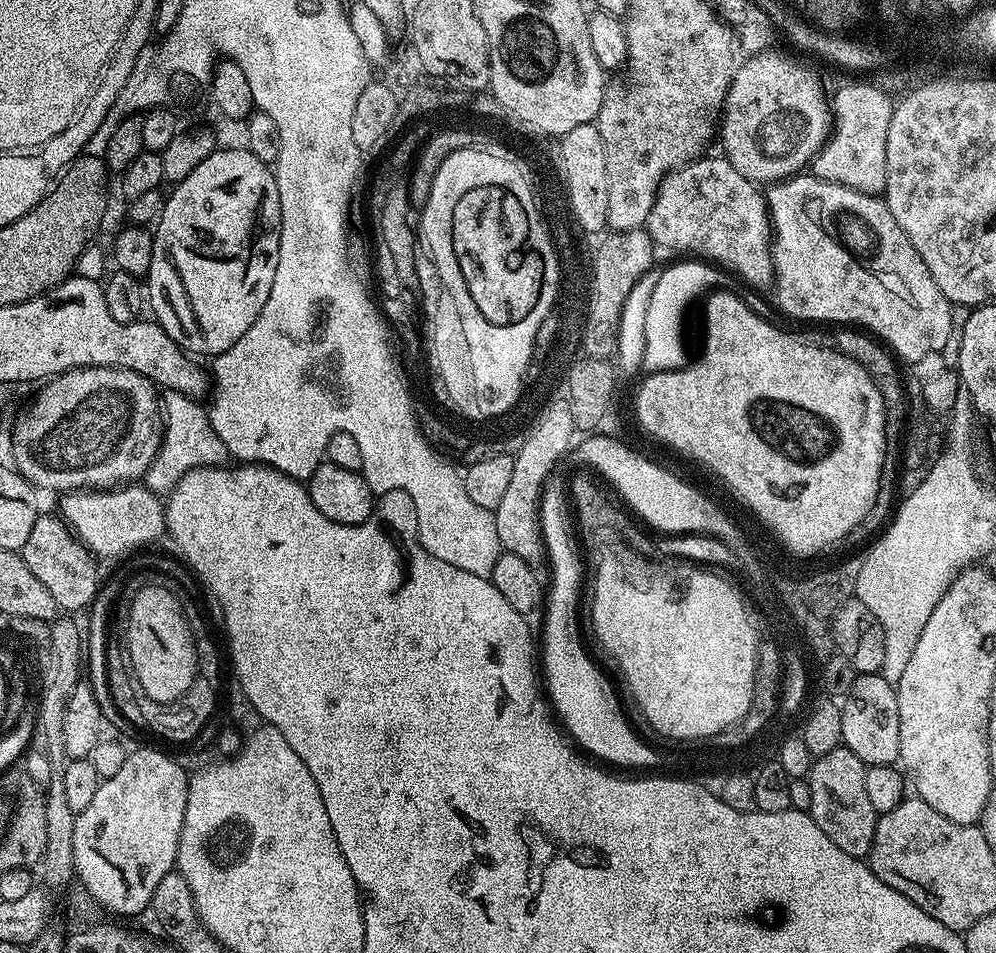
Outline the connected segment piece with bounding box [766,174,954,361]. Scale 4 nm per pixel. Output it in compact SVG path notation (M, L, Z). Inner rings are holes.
M797 174L783 182L776 182L771 185L770 191L772 193L769 194L767 193L766 196L766 204L768 207L768 204L770 207L772 207L772 220L774 223L776 223L776 240L774 236L774 259L776 262L776 279L774 281L774 293L776 292L776 298L774 297L775 303L778 305L779 311L781 312L784 311L786 315L788 316L797 316L798 319L800 320L837 320L837 325L840 326L856 326L859 325L861 329L867 330L869 333L875 334L901 361L904 360L920 360L923 358L923 356L928 356L931 354L931 352L940 352L943 350L944 347L947 346L948 344L948 339L951 338L953 339L954 336L954 328L952 332L952 310L954 310L953 305L949 302L949 300L944 297L942 294L942 290L938 290L938 282L934 282L934 278L930 274L930 270L926 266L926 262L922 262L922 258L918 254L918 250L914 250L914 246L910 242L910 238L906 238L906 234L902 230L902 226L898 226L898 222L894 222L894 214L890 214L890 210L888 209L887 203L883 199L881 199L880 196L867 196L864 192L859 192L858 190L850 190L846 186L838 186L837 184L831 184L830 182L826 182L825 180L820 180L817 176L813 176L811 174ZM850 218L866 218L878 232L880 232L880 240L882 240L882 244L880 244L880 252L878 252L878 256L876 256L876 260L872 260L872 270L876 270L876 272L886 272L886 274L876 274L876 272L866 272L862 266L858 266L856 264L856 260L838 244L838 230L844 230L846 226L848 226L848 222L850 222Z

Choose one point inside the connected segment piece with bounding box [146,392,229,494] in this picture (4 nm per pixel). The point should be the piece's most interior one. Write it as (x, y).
(189, 441)

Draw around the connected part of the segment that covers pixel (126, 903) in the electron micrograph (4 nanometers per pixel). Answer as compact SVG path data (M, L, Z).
M140 748L129 751L126 762L122 762L122 770L118 770L118 774L114 774L114 778L109 780L101 780L98 786L98 794L94 794L94 799L90 801L90 806L86 806L86 810L82 810L75 817L76 825L72 828L72 860L76 863L76 872L80 875L80 880L84 883L84 888L105 908L108 912L117 912L120 916L134 916L144 908L147 909L152 902L152 895L158 886L158 882L162 882L162 878L166 878L168 872L173 871L176 866L176 847L178 846L178 838L182 830L182 822L186 814L186 798L188 797L188 781L189 773L184 773L184 768L176 760L171 760L164 752L159 752L156 748Z

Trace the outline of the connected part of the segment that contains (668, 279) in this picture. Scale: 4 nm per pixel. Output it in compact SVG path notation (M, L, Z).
M687 259L688 262L664 268L659 280L652 284L650 303L645 317L644 356L641 369L649 375L672 372L685 367L688 362L684 346L684 320L690 304L712 289L723 287L725 273L705 261Z

